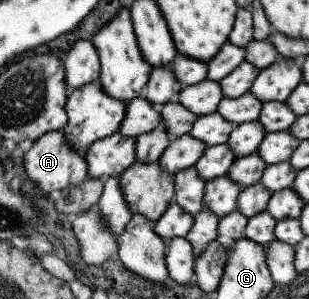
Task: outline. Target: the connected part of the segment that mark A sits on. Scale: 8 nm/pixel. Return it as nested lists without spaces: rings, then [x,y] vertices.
[[[49,131],[41,135],[32,143],[30,150],[24,153],[22,167],[24,174],[29,177],[43,193],[55,195],[65,186],[74,186],[81,183],[87,177],[87,165],[84,157],[77,155],[77,152],[63,139],[63,133]]]

